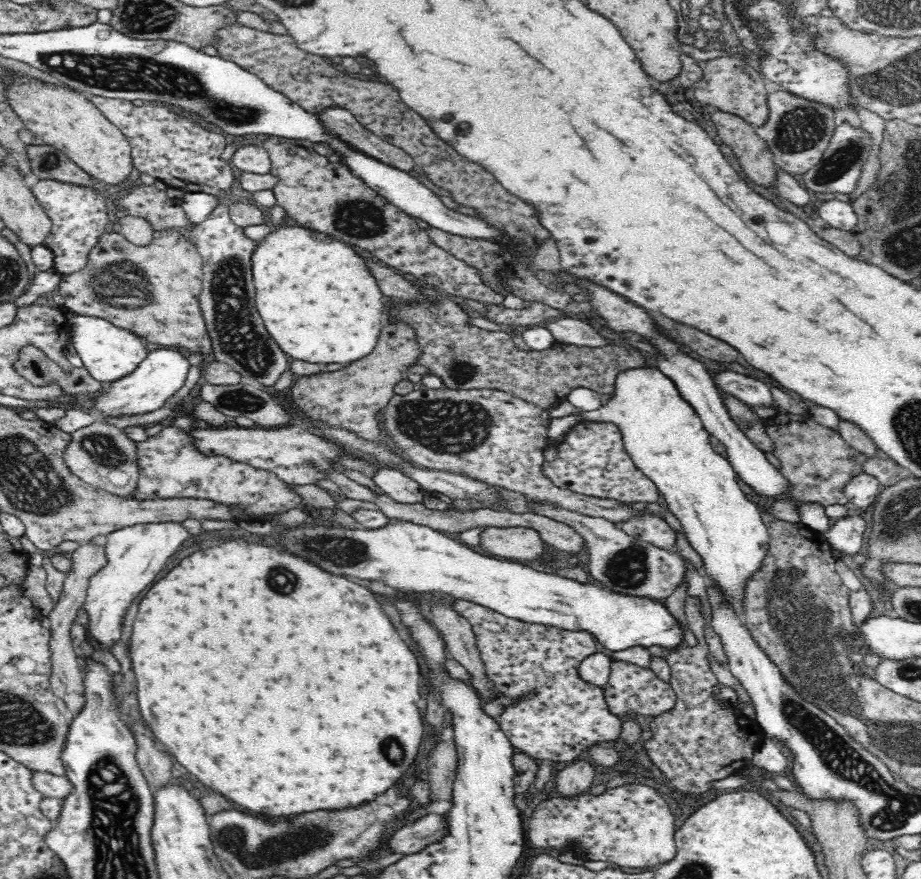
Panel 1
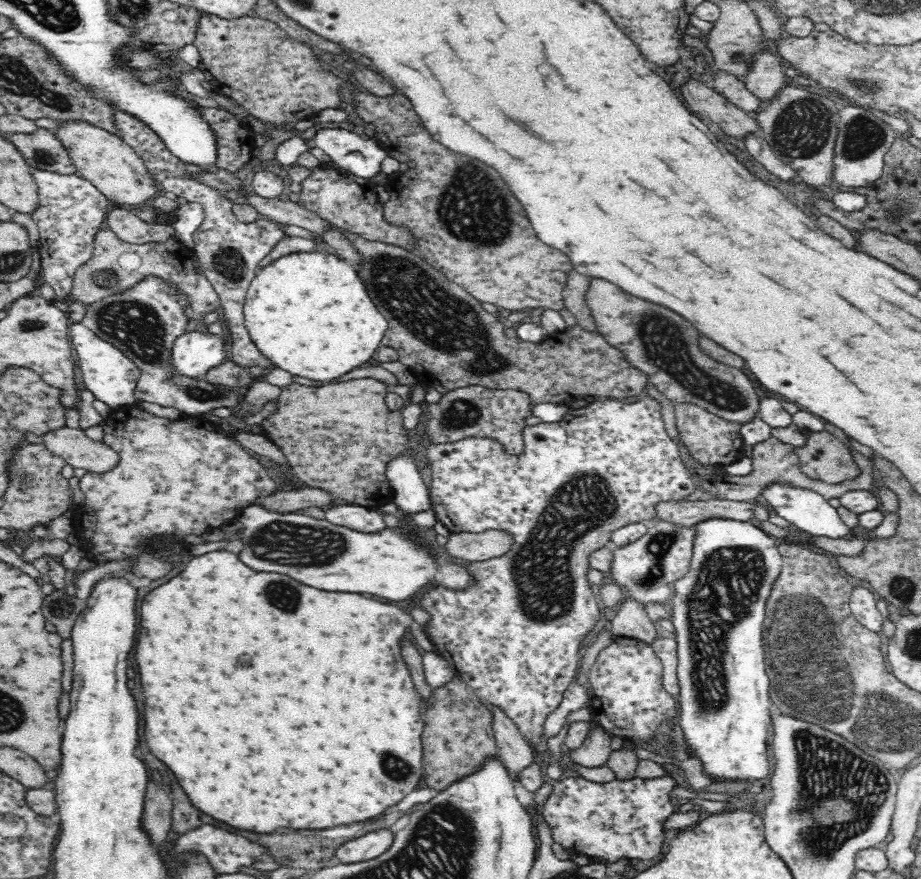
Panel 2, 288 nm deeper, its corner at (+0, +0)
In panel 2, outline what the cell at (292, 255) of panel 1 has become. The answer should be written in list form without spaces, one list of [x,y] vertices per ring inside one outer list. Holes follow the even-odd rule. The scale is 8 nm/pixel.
[[[320,250],[292,252],[264,266],[250,284],[244,318],[250,336],[276,366],[330,382],[378,352],[390,326],[370,300],[358,268]]]

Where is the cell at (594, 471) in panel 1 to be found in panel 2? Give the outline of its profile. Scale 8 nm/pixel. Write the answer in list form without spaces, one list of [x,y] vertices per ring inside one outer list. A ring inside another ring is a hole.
[[[600,398],[600,402],[594,402],[586,408],[580,410],[570,410],[562,422],[554,422],[554,424],[540,424],[540,426],[528,426],[524,432],[524,442],[526,442],[526,452],[522,456],[504,456],[502,448],[498,448],[496,442],[492,440],[478,440],[478,438],[466,438],[462,442],[456,444],[442,444],[442,446],[428,446],[428,464],[432,470],[432,488],[430,488],[430,496],[432,496],[432,506],[438,514],[438,520],[450,528],[452,534],[456,532],[482,532],[488,528],[502,528],[508,530],[516,536],[514,548],[504,556],[504,558],[494,558],[494,560],[486,560],[486,562],[470,562],[470,570],[476,572],[478,576],[478,586],[466,590],[466,594],[456,594],[456,592],[448,592],[444,588],[434,588],[426,594],[426,598],[420,600],[420,608],[426,610],[428,614],[428,622],[422,624],[428,640],[434,646],[434,652],[440,654],[444,660],[448,660],[450,668],[456,672],[456,676],[460,680],[464,680],[474,694],[484,702],[484,704],[498,704],[500,708],[504,708],[508,712],[508,716],[518,724],[524,740],[528,744],[542,744],[542,740],[546,738],[546,722],[548,716],[554,714],[562,700],[564,700],[564,692],[568,688],[568,684],[572,682],[572,678],[578,674],[580,670],[580,646],[586,640],[586,636],[592,632],[592,628],[596,626],[596,622],[600,620],[600,610],[596,604],[596,598],[590,590],[590,582],[588,582],[588,554],[596,548],[604,548],[612,544],[614,532],[626,524],[632,522],[648,522],[652,524],[652,504],[656,502],[672,502],[672,500],[684,500],[686,496],[690,496],[696,486],[692,484],[692,476],[686,470],[682,458],[680,458],[680,448],[674,444],[674,440],[666,434],[662,416],[660,416],[662,406],[652,400],[652,398],[644,398],[640,402],[622,402],[622,400],[604,400]]]

